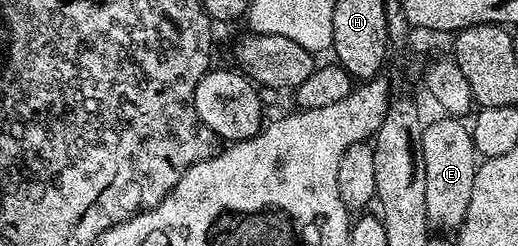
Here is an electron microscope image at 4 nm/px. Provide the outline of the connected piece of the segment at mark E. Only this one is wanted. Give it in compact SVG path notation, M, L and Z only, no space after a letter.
M441 117L425 126L422 133L422 157L426 169L426 213L433 228L459 229L470 205L478 166L471 130L459 118Z

